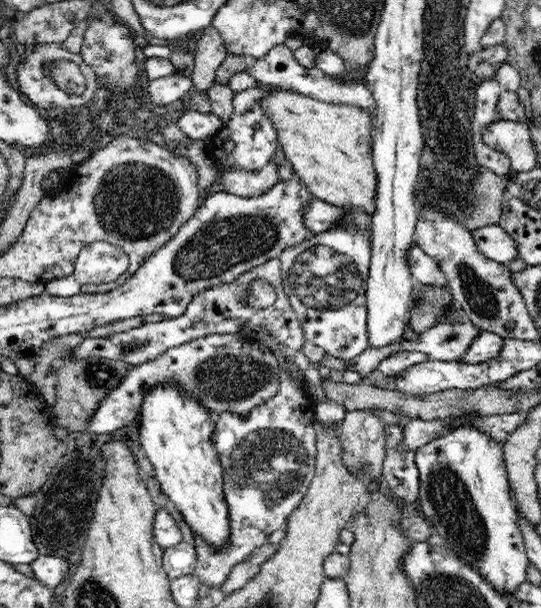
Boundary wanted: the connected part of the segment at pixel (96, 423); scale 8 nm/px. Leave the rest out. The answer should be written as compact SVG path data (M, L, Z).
M211 333L195 340L184 341L183 344L172 345L152 360L144 361L132 368L107 396L101 399L99 408L95 410L87 431L114 432L139 420L142 416L143 400L157 386L174 386L184 394L184 398L192 398L207 410L211 421L229 413L247 416L254 408L261 407L269 399L278 394L280 381L280 362L277 355L265 342L249 342L248 339L235 340L233 334Z

